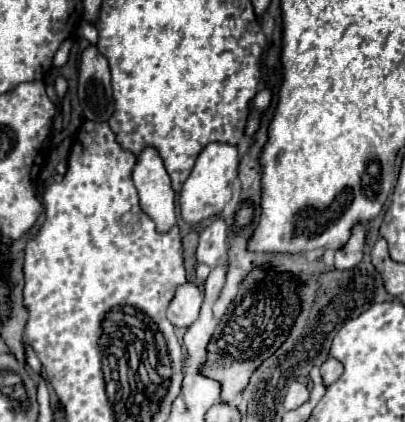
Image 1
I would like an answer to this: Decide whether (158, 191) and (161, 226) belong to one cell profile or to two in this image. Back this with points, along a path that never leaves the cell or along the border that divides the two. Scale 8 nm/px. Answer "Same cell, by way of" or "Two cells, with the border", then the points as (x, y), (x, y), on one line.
Same cell, by way of (161, 209)

